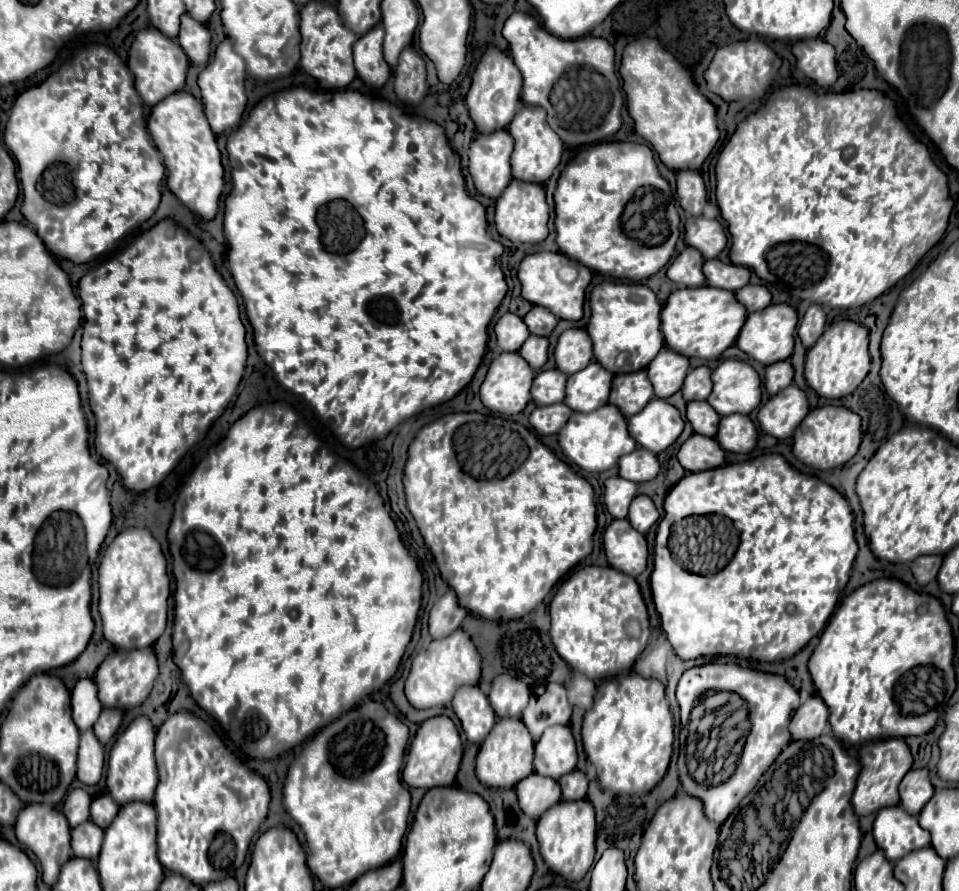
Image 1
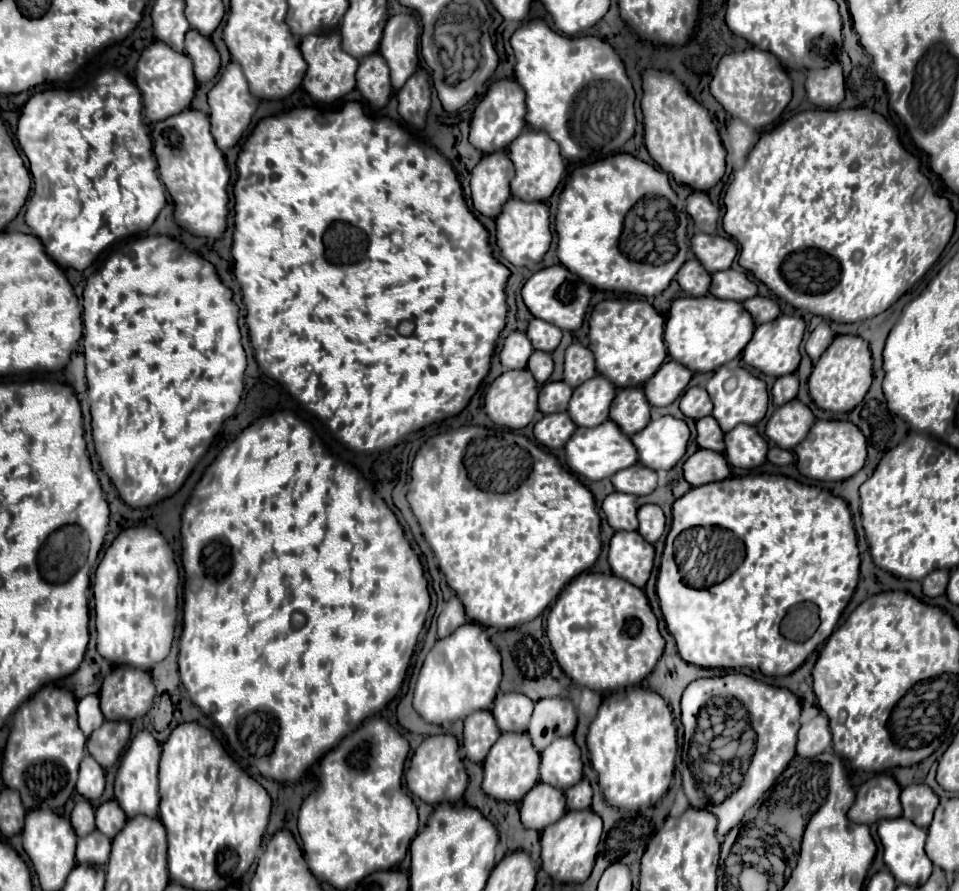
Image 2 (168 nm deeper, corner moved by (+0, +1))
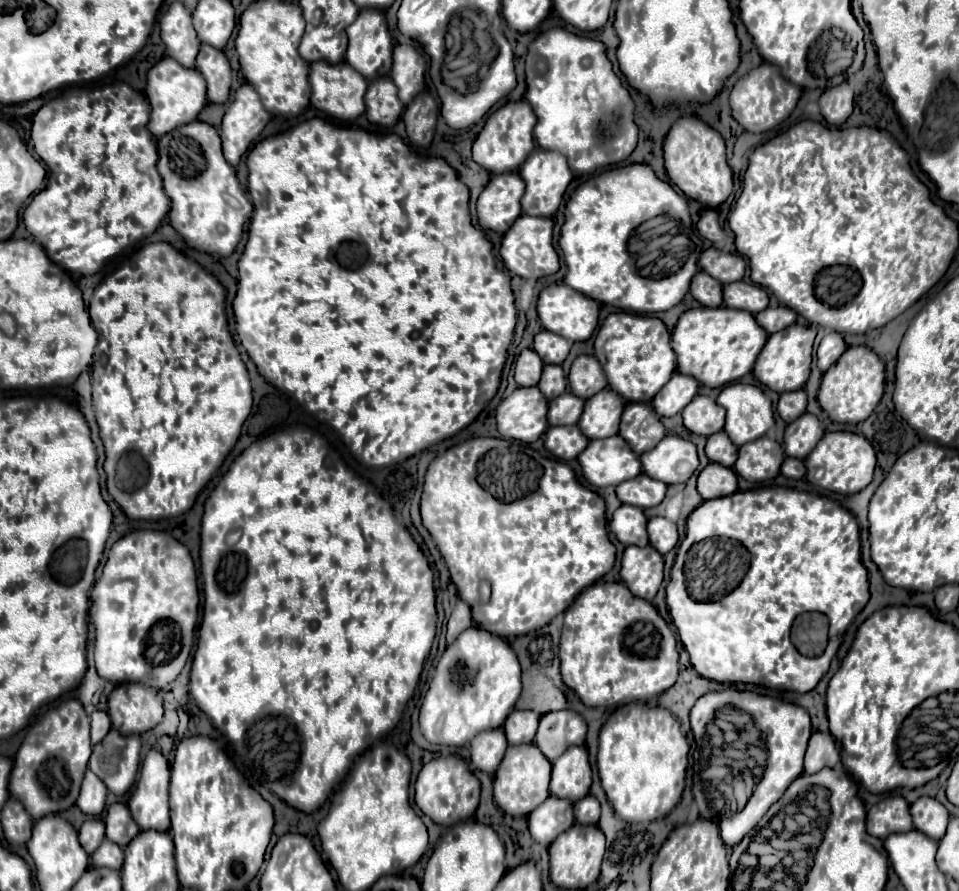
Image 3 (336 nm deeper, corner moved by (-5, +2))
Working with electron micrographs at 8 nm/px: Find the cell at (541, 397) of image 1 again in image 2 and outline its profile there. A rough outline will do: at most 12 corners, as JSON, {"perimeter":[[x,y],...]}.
{"perimeter":[[548,381],[538,391],[538,409],[566,411],[572,387]]}

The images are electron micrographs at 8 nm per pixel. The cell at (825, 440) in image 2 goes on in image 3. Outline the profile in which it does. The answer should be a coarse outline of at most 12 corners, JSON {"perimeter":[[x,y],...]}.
{"perimeter":[[829,432],[805,460],[813,486],[851,496],[871,484],[875,450]]}

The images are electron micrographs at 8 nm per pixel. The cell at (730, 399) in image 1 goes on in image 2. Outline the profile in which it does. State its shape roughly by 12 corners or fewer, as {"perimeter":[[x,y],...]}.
{"perimeter":[[738,367],[706,385],[722,431],[768,411],[766,383]]}

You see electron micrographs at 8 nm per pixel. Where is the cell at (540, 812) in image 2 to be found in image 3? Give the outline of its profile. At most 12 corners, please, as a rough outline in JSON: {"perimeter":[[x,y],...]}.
{"perimeter":[[549,796],[529,814],[535,842],[549,846],[575,824],[573,804]]}

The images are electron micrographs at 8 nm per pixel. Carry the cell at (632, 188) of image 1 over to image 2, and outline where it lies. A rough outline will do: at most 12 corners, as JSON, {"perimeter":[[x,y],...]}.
{"perimeter":[[630,153],[576,167],[558,259],[654,297],[688,259],[668,175]]}

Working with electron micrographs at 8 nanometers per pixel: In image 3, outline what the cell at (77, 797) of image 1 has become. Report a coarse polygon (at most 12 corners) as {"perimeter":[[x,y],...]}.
{"perimeter":[[87,820],[79,830],[79,842],[93,854],[105,840],[105,824]]}

